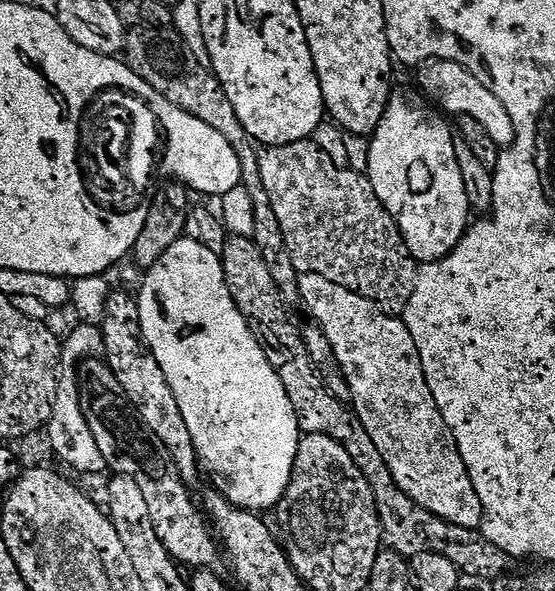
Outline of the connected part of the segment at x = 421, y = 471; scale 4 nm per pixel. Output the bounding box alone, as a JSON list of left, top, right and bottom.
[300,275,484,529]

